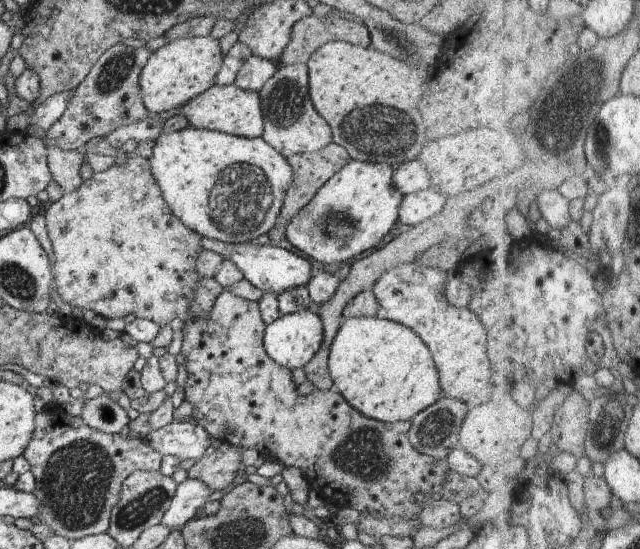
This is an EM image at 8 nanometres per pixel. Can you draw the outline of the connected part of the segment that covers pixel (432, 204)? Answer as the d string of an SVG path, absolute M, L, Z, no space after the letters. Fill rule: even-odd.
M430 186L426 190L408 193L402 196L398 206L398 222L400 224L418 225L424 220L436 216L446 202L446 196Z

